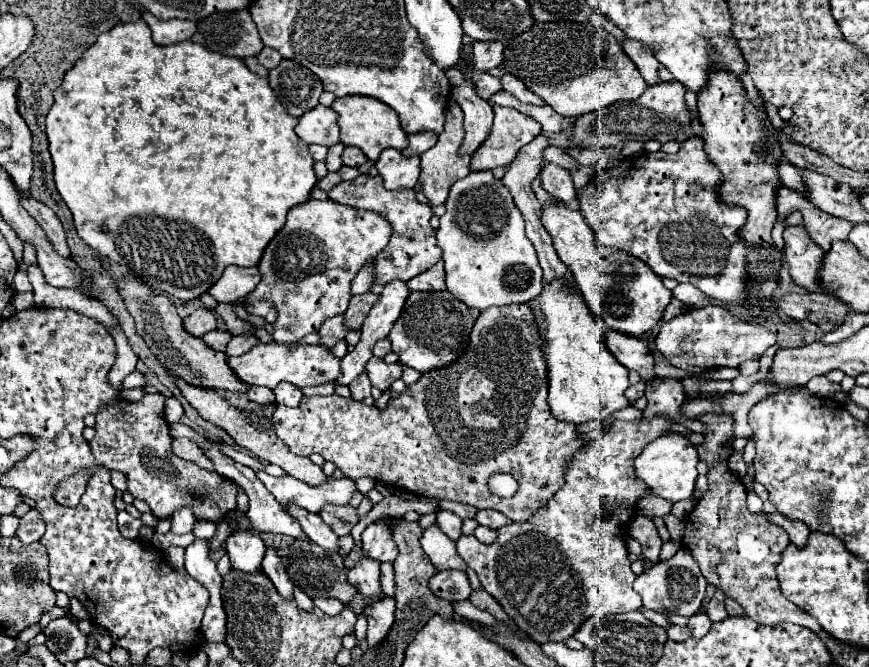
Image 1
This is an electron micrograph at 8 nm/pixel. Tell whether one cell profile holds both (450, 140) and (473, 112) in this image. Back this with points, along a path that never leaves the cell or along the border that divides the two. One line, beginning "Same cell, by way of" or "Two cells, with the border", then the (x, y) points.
Two cells, with the border (452, 100), (458, 103), (463, 112), (465, 136), (458, 154), (461, 157), (470, 157), (471, 159)

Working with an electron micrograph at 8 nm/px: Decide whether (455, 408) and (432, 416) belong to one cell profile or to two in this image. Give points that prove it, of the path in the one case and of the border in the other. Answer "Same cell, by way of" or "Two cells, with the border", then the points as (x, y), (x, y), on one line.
Same cell, by way of (443, 409)

